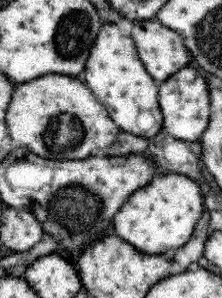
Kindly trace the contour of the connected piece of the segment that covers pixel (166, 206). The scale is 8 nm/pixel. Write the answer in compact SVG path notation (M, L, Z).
M158 173L154 179L148 187L134 191L130 201L126 199L114 215L112 232L142 253L171 259L172 254L192 237L205 203L198 182L187 175Z

